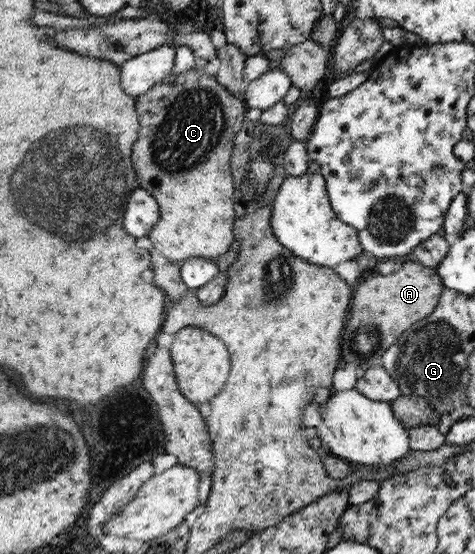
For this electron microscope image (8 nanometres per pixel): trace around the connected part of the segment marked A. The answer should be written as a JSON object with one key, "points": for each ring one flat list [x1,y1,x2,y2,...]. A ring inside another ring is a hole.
{"points":[[415,261,399,265,391,274,368,277,352,295,350,308,355,313,349,316,349,329,345,329,345,361,355,361,355,365,365,368,369,357,383,353,413,324,432,315,444,289,436,268]]}

